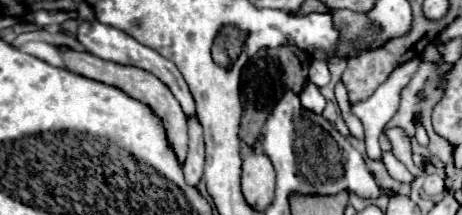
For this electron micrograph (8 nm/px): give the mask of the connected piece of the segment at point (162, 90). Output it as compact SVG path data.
M58 47L62 59L64 59L64 65L66 69L70 69L72 73L78 73L78 75L84 75L88 79L98 79L106 85L114 85L118 89L122 89L124 93L128 93L130 97L150 105L154 109L154 113L162 119L164 127L166 127L166 133L168 133L168 141L170 145L174 147L174 153L176 157L180 159L180 163L184 163L186 159L186 149L188 149L188 127L186 127L186 115L180 107L180 103L176 101L176 97L172 95L172 91L152 73L144 71L144 69L138 69L138 67L132 67L132 65L118 65L118 63L112 63L112 61L104 61L88 51L74 51L70 47Z

